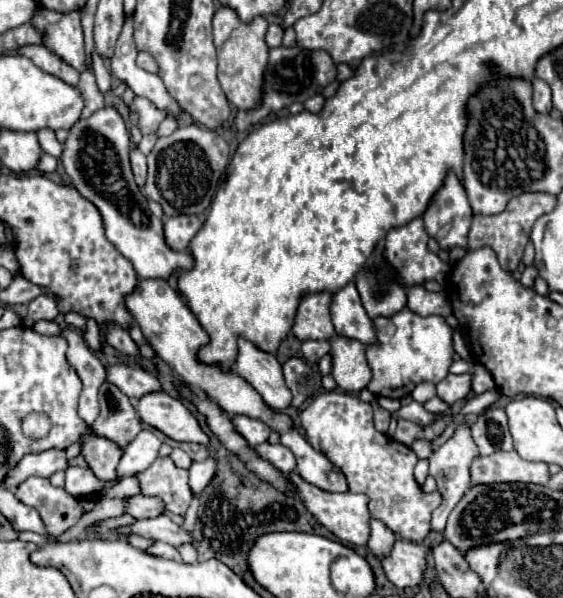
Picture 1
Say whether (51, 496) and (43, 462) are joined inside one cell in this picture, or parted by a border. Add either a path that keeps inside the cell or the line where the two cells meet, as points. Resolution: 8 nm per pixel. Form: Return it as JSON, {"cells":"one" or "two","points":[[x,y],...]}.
{"cells":"two","points":[[13,489],[17,488],[21,483],[23,483],[25,479],[28,479],[32,476],[44,477],[49,479]]}

